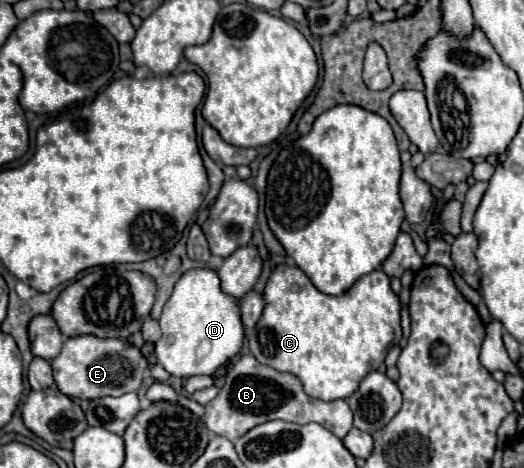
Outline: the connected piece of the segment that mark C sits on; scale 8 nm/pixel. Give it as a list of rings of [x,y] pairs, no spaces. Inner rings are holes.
[[[277,265],[265,283],[263,299],[263,315],[247,341],[251,353],[263,365],[297,375],[305,387],[305,393],[321,401],[347,399],[369,371],[383,365],[389,345],[401,339],[401,305],[397,295],[391,291],[389,277],[385,277],[381,269],[359,277],[343,295],[325,295],[313,287],[309,277],[299,267]]]

